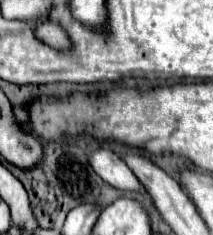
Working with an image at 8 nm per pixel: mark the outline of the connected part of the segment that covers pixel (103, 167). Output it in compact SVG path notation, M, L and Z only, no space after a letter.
M96 148L90 152L90 164L94 172L108 184L120 190L140 190L142 184L126 166L126 162L108 148Z

